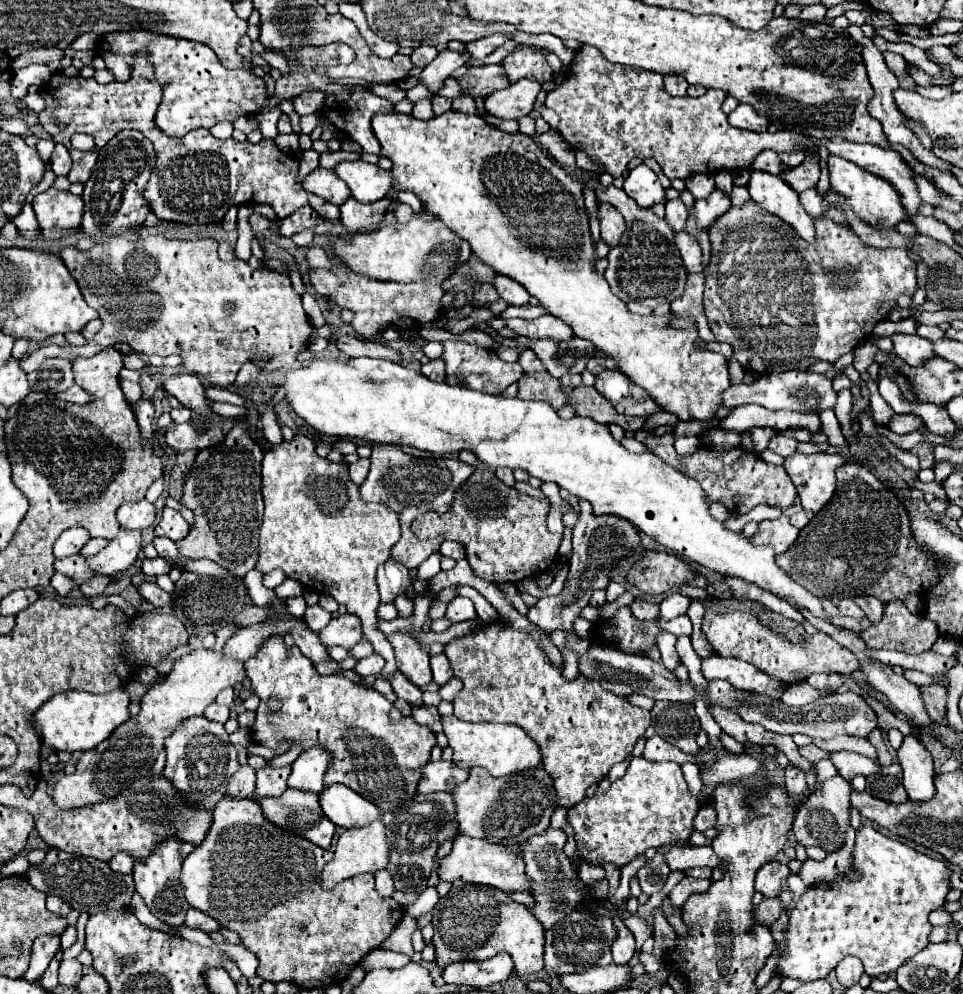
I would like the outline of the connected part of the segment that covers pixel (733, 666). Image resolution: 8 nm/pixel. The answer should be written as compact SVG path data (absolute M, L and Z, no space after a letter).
M707 657L703 659L703 675L707 681L711 679L725 679L731 685L745 689L745 691L757 691L765 693L769 697L779 699L783 691L787 689L783 683L775 683L769 675L761 673L755 665L739 659L723 659L723 657Z

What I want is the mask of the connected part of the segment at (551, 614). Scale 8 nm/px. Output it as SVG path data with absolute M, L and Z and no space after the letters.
M579 501L579 505L581 513L577 525L573 527L573 553L569 559L567 585L555 597L541 597L527 613L527 619L539 625L545 633L551 633L555 629L565 629L573 633L573 621L579 617L581 607L589 603L591 593L609 585L613 565L631 553L645 551L639 537L639 529L633 523L627 523L617 515L593 515L593 509L587 501Z

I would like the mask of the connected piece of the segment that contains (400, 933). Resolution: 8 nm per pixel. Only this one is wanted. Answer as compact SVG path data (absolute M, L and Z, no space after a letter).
M407 913L403 915L403 919L399 921L399 925L395 927L395 931L389 935L389 939L385 943L381 943L383 949L395 949L407 955L413 955L413 947L411 947L411 933L417 927L413 917L407 917Z

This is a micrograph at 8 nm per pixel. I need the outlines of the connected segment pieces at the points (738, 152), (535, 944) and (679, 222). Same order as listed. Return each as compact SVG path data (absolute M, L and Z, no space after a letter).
M583 45L575 53L565 81L547 93L545 105L559 115L557 133L571 147L585 151L591 161L601 163L613 177L621 177L627 163L635 157L653 157L661 165L661 171L673 181L689 179L695 173L715 175L719 171L749 169L755 157L767 149L775 153L791 153L825 147L829 155L843 157L877 177L887 177L887 181L899 189L907 215L917 215L921 199L911 169L901 161L897 151L851 141L835 143L829 139L813 139L793 131L755 133L735 129L721 111L725 97L727 95L719 89L711 89L701 97L673 97L663 87L663 75L611 63L599 49Z
M469 883L463 887L457 887L455 891L451 891L447 895L447 899L443 899L433 909L433 927L435 927L435 935L433 935L435 961L441 969L455 961L465 961L465 959L467 961L485 961L499 953L509 953L513 957L513 963L515 963L513 973L519 977L533 975L543 969L543 943L545 943L543 925L535 919L535 915L525 905L515 903L507 893L503 893L499 889L485 887L485 885L469 885Z
M671 199L671 201L665 203L665 207L667 207L665 219L667 219L667 223L673 227L673 231L685 229L685 221L687 221L687 217L689 217L689 211L685 209L683 201L681 201L681 199Z

